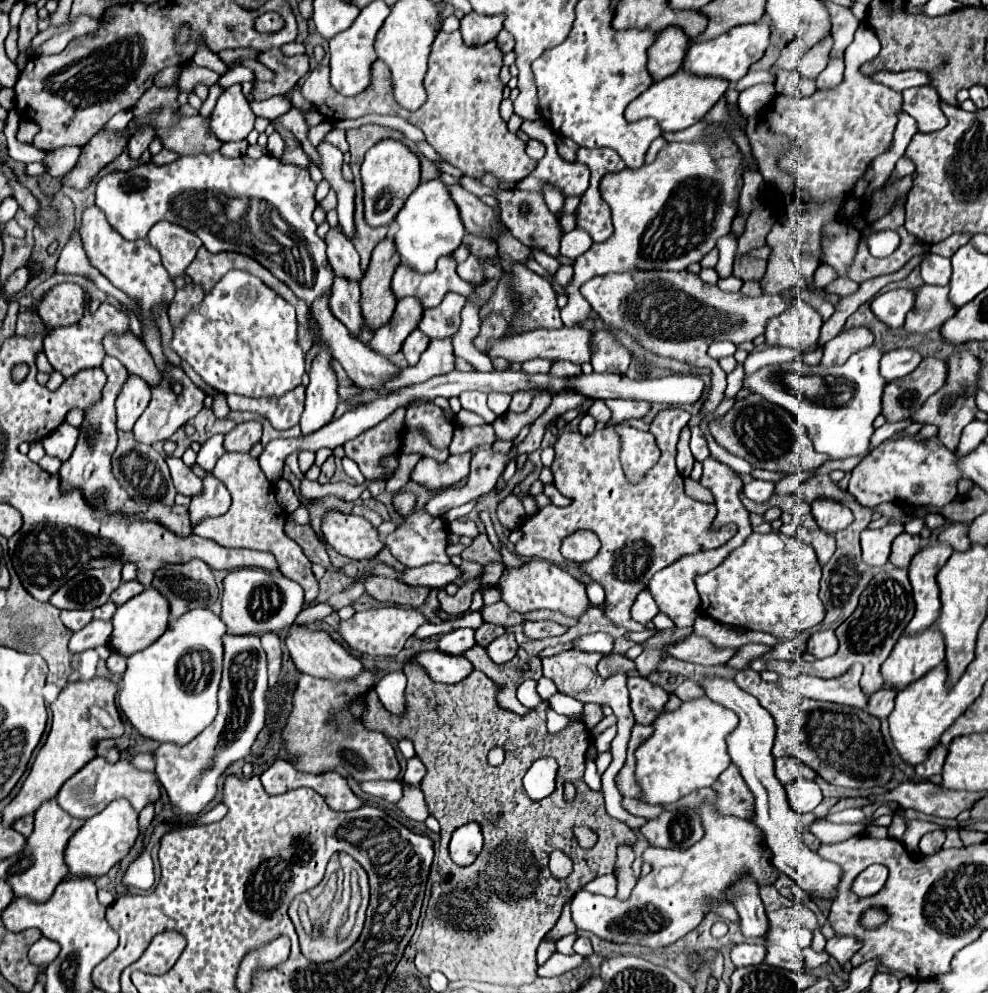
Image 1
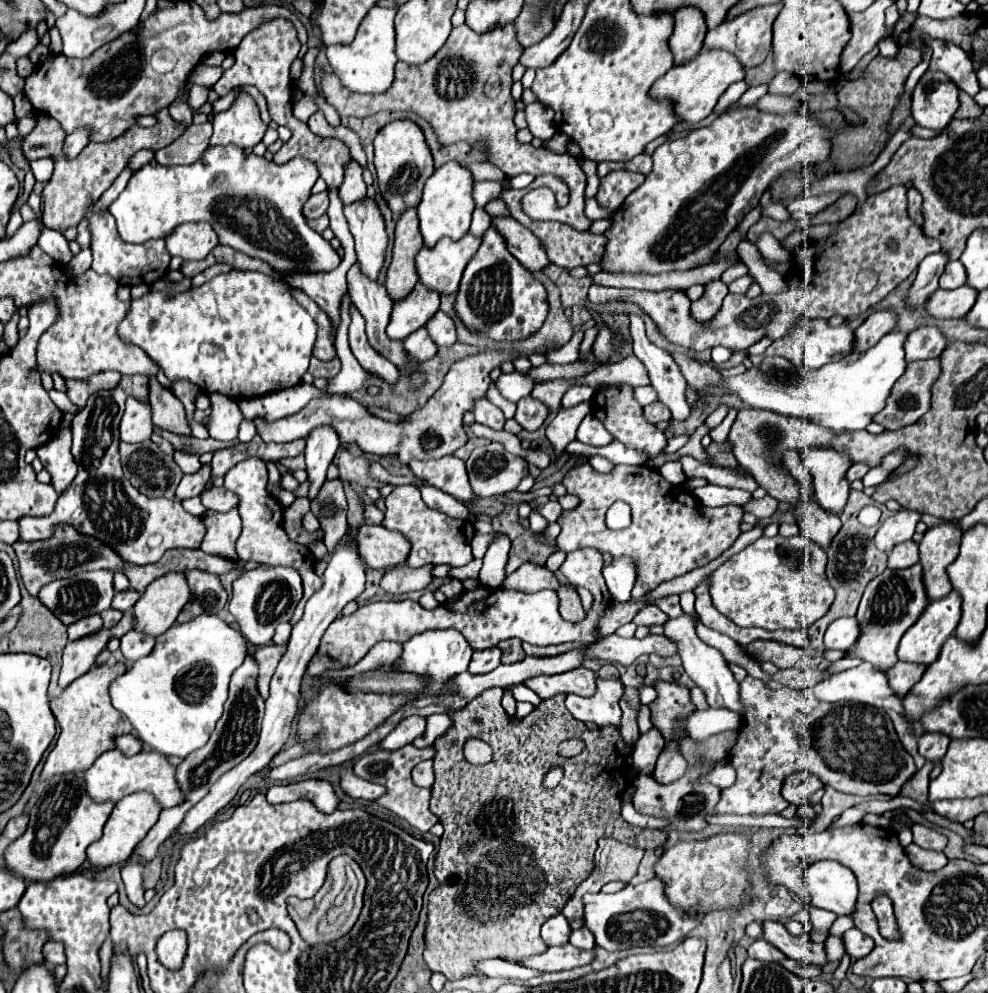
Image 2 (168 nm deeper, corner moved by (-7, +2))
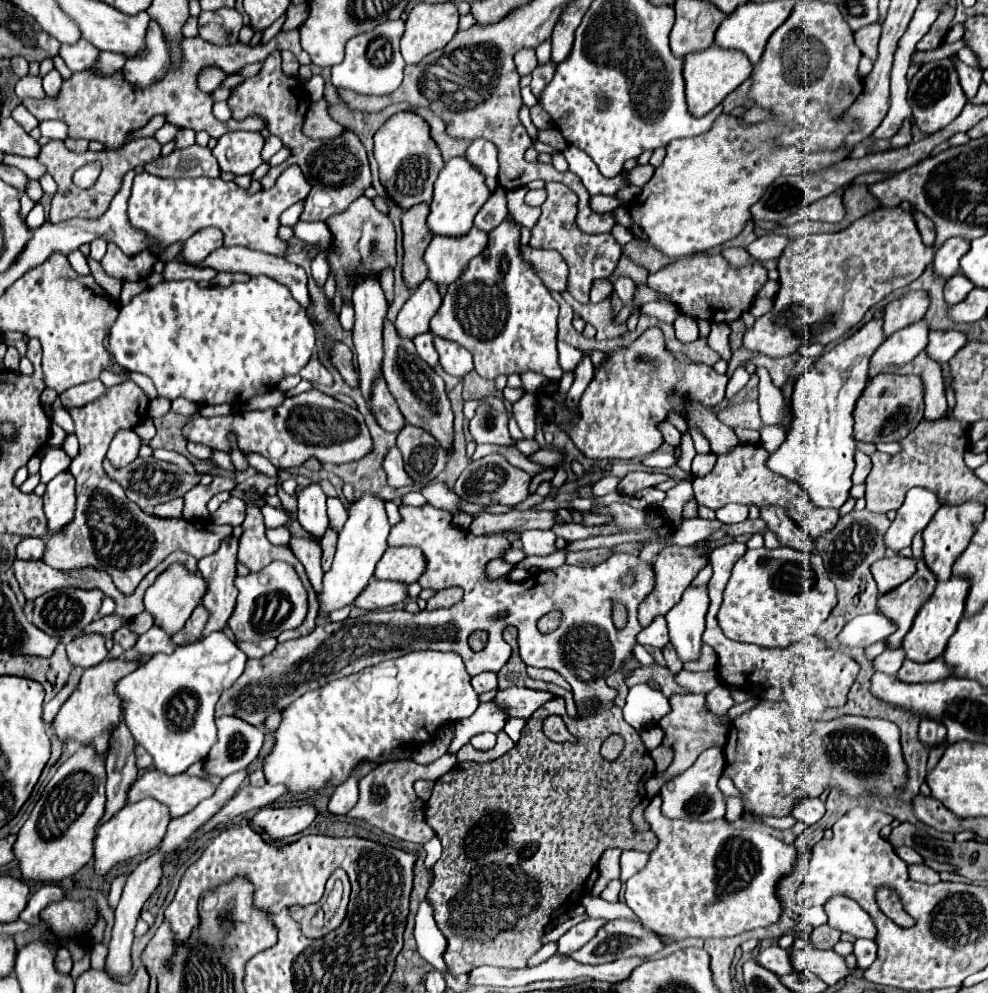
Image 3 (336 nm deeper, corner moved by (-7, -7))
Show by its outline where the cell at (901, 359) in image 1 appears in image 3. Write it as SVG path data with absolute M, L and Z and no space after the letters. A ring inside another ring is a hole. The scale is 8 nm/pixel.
M931 331L929 333L929 343L925 347L927 355L937 361L939 365L947 363L963 345L967 343L965 333L961 331Z

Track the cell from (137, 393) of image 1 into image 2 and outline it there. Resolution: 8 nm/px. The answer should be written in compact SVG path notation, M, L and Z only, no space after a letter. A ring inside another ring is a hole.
M129 398L119 426L121 440L127 444L139 444L149 440L151 432L153 432L151 406L143 402L135 402L135 398Z

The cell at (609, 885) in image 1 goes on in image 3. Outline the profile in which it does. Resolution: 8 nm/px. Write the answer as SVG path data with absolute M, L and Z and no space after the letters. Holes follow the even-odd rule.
M613 881L605 887L605 891L601 893L601 899L615 903L615 901L619 901L619 893L621 893L621 881Z

